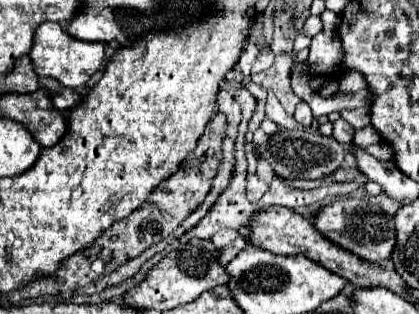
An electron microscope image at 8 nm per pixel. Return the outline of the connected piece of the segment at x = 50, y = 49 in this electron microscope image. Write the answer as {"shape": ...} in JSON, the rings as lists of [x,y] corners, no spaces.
{"shape":[[[42,23],[34,35],[34,47],[30,51],[34,71],[40,77],[54,77],[62,85],[78,89],[84,87],[90,77],[102,67],[104,61],[104,43],[86,43],[66,33],[64,23]]]}

